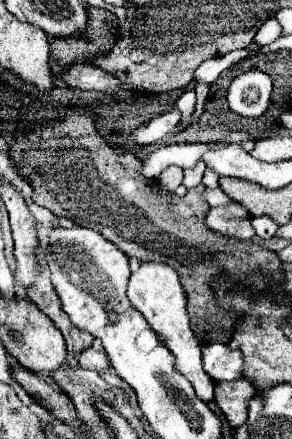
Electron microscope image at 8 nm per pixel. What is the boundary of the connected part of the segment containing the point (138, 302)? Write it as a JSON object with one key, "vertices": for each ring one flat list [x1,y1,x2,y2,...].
{"vertices":[[141,263,139,269,133,271,133,275,129,279,126,294,131,305,142,313,143,317,147,319,147,323,153,327,153,331,161,337,165,347,175,355,175,367,193,385,195,395,203,403,213,401,215,383,203,371,201,343,193,337,193,331,191,331,191,325,189,325,189,315,187,315,187,305,185,305,185,293,181,289,177,273,169,265]]}

